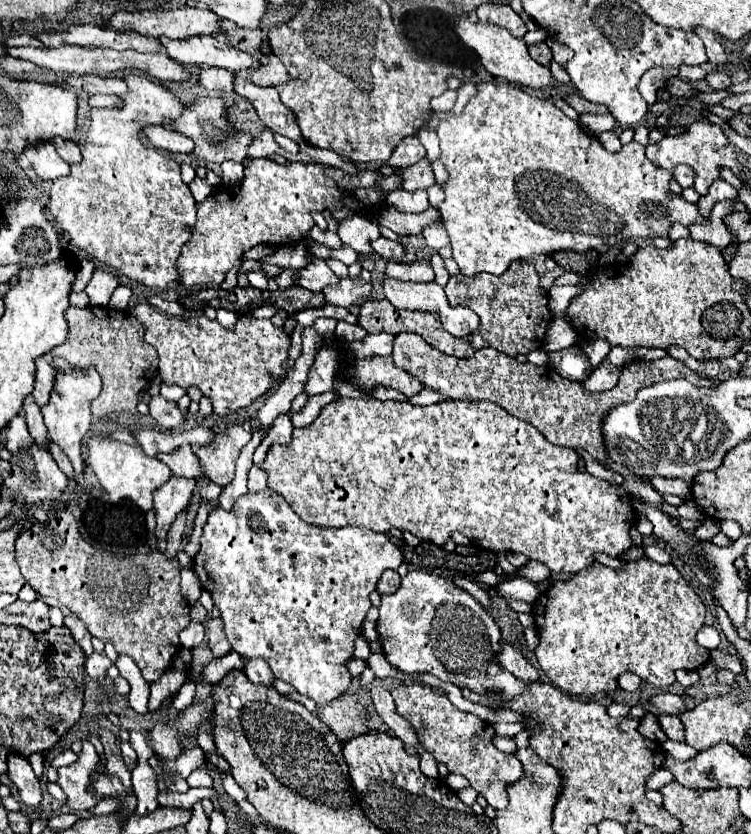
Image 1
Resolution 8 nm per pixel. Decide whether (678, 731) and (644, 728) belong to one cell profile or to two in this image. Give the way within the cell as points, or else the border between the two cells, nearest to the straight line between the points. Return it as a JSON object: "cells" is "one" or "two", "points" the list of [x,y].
{"cells":"two","points":[[658,715],[659,725],[663,728],[664,734],[667,735],[668,740]]}

